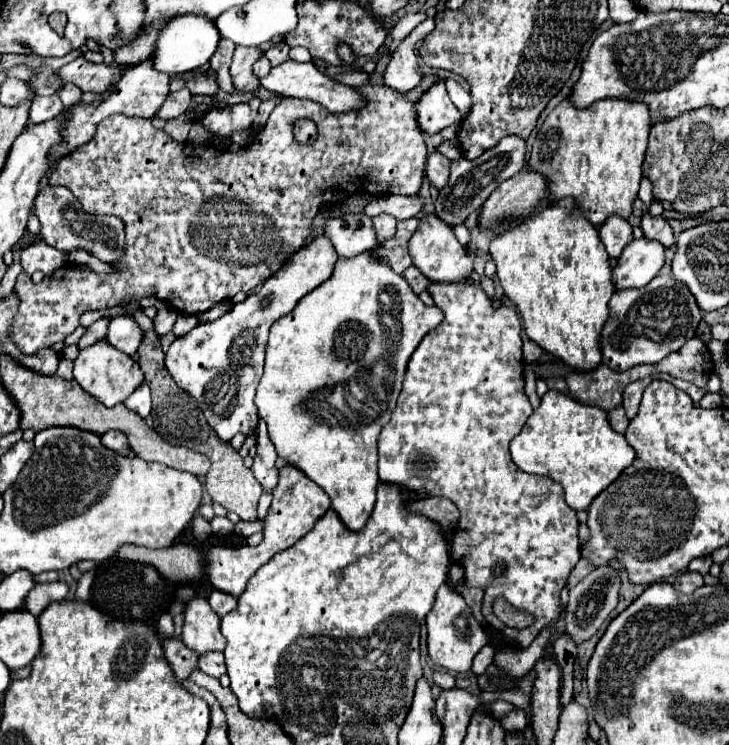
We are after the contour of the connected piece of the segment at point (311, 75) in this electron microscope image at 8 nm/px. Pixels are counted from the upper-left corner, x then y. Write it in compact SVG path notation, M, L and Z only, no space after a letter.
M285 61L279 67L273 67L271 73L267 77L263 77L261 87L285 95L285 97L305 97L305 99L313 99L319 101L323 107L327 107L331 113L345 113L351 109L361 109L363 107L363 99L361 95L347 87L347 85L339 85L335 83L329 75L323 75L313 63L297 63L297 61Z

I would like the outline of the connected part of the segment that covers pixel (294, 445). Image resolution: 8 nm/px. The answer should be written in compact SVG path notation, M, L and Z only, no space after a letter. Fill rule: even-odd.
M363 253L363 257L353 257L351 261L339 259L333 275L323 285L319 285L319 289L307 293L307 297L303 297L303 301L299 301L289 315L271 325L265 373L255 395L259 417L267 423L269 437L277 449L277 455L285 457L287 463L299 467L311 481L327 491L331 497L331 509L335 509L343 525L351 531L365 527L375 505L375 493L379 485L377 437L383 425L389 421L391 411L395 409L407 361L417 349L419 341L441 321L443 313L437 307L425 307L401 275L379 263L371 253ZM387 289L393 289L393 293L399 297L399 333L397 325L383 321L383 305L379 301L379 293ZM385 351L389 353L387 367L391 389L385 391L383 383L383 393L387 397L381 397L381 379L377 379L381 369L377 367L381 367L381 359L385 363ZM341 399L345 399L347 405L337 405Z

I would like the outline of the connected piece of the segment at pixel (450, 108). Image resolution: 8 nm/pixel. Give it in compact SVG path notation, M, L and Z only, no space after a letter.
M437 81L417 103L417 123L427 135L441 133L445 127L461 121L457 107L451 103L443 81Z

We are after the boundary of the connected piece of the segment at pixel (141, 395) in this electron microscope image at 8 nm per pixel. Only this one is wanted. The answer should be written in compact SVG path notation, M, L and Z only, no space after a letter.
M145 383L125 401L125 407L131 409L131 411L135 411L143 419L149 415L149 411L151 411L151 393L149 393L149 389L147 389Z

